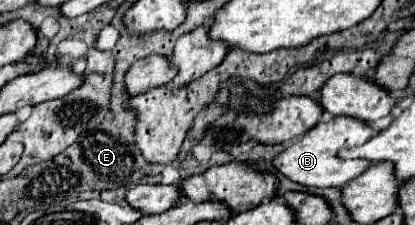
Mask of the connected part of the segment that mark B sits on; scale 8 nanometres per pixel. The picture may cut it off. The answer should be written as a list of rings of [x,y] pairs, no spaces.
[[[323,115],[317,123],[317,127],[313,127],[313,131],[307,131],[303,135],[303,139],[293,141],[289,147],[285,147],[275,159],[273,159],[273,167],[285,175],[287,179],[291,179],[293,183],[305,185],[305,187],[341,187],[345,183],[349,183],[351,179],[355,179],[357,175],[361,175],[371,163],[367,163],[365,159],[355,159],[355,161],[343,161],[337,157],[337,151],[343,147],[355,147],[355,145],[363,145],[365,141],[369,141],[377,131],[369,129],[365,123],[361,123],[359,119],[347,119],[347,117],[331,117],[331,115]]]

